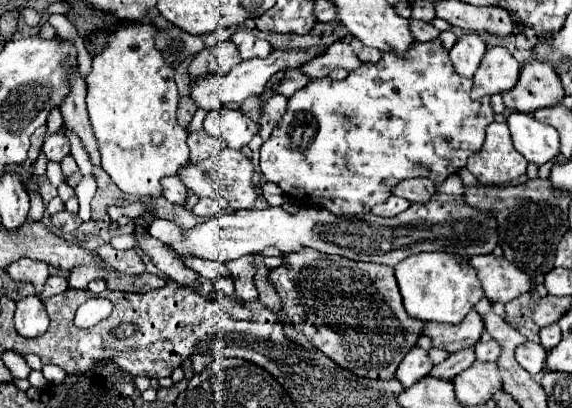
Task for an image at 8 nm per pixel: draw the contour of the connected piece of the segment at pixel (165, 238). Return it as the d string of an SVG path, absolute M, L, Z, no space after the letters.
M450 175L444 183L440 183L436 187L436 193L426 203L412 203L404 213L400 213L396 217L388 217L388 219L376 217L374 213L334 215L322 207L302 207L298 213L292 215L292 213L284 211L282 207L268 207L262 211L250 209L250 211L222 213L222 215L216 215L216 217L188 229L188 231L180 231L180 227L176 227L172 221L154 219L148 227L148 233L152 237L160 239L162 243L170 243L182 255L196 255L196 257L204 257L204 259L212 259L212 261L222 261L222 263L238 259L242 255L260 253L268 245L278 247L282 253L292 253L292 251L300 251L302 247L312 247L322 253L336 253L336 255L342 255L348 259L372 261L372 263L382 263L382 265L390 265L390 267L398 265L408 255L416 255L422 251L444 251L444 253L458 255L462 259L470 259L472 255L480 255L480 253L492 253L498 243L496 221L492 221L490 213L480 213L478 209L468 207L464 203L462 195L464 195L464 185L462 185L460 177Z

